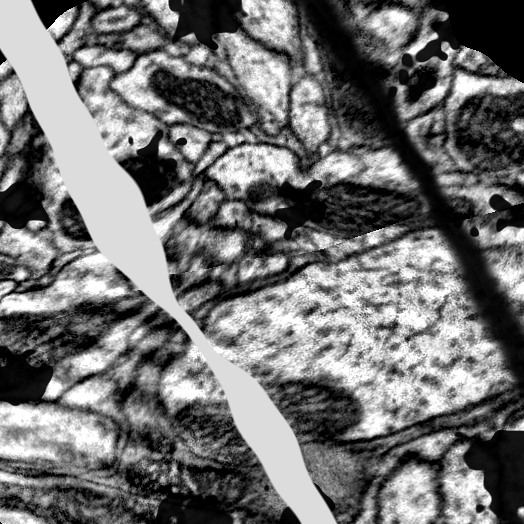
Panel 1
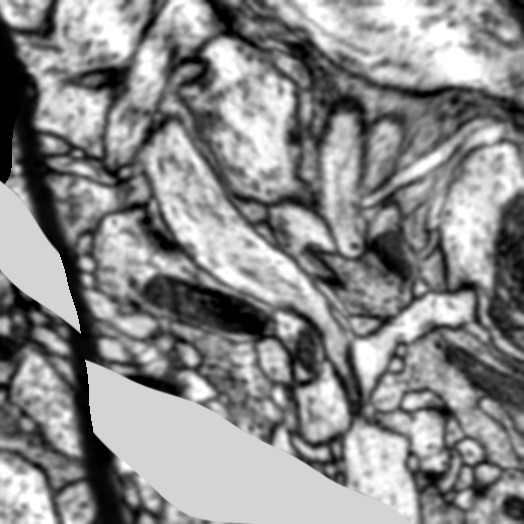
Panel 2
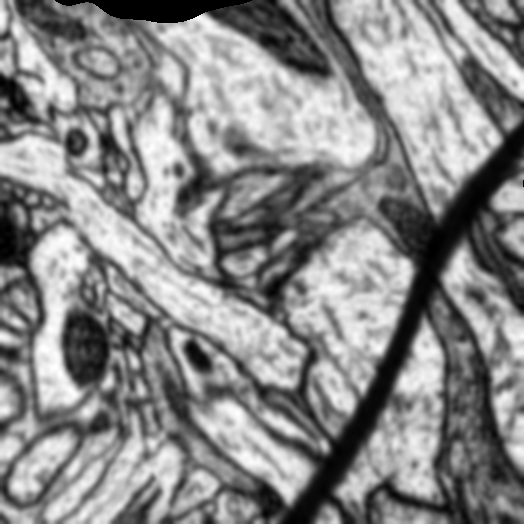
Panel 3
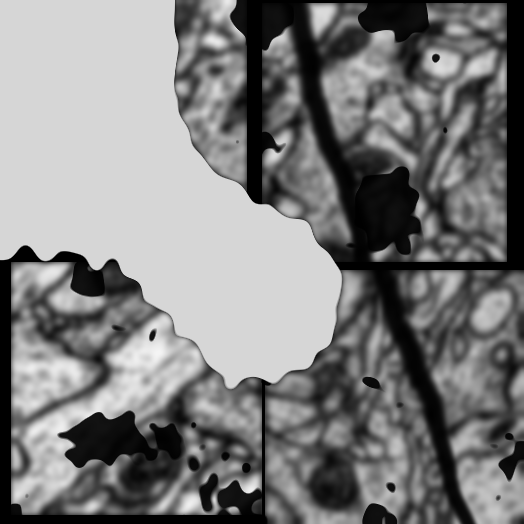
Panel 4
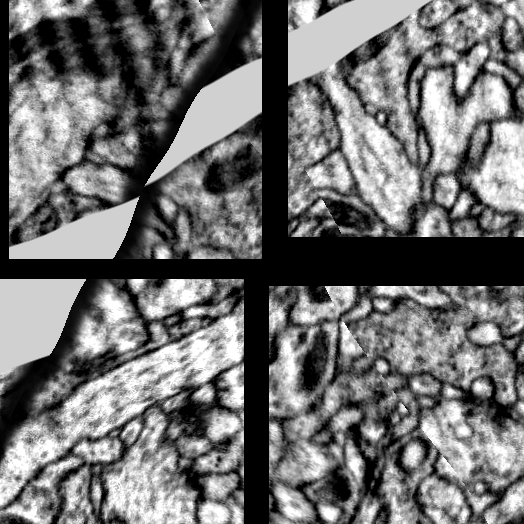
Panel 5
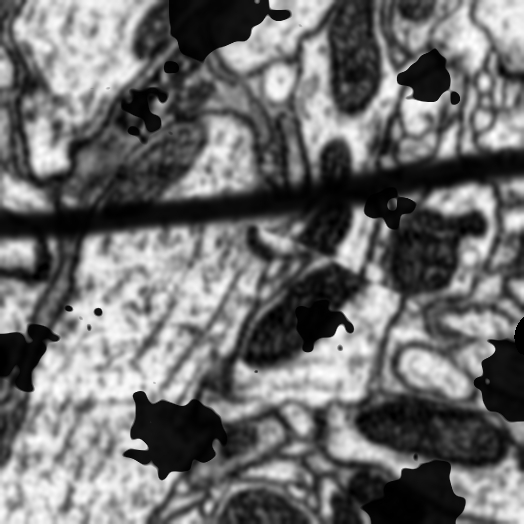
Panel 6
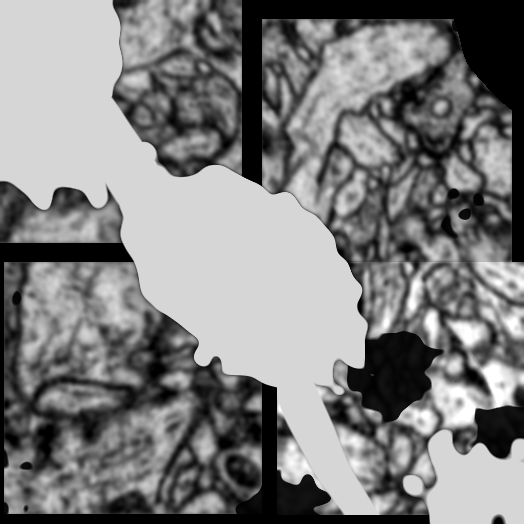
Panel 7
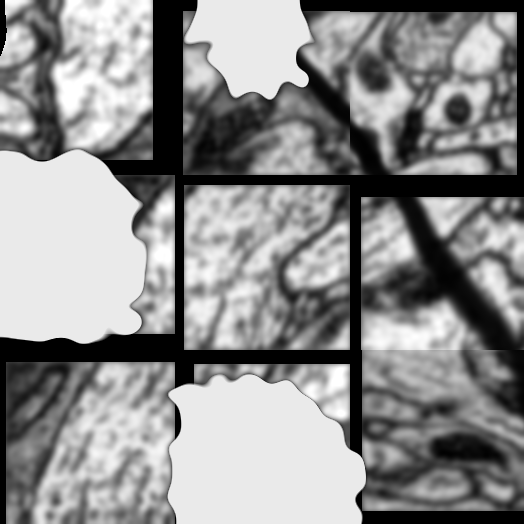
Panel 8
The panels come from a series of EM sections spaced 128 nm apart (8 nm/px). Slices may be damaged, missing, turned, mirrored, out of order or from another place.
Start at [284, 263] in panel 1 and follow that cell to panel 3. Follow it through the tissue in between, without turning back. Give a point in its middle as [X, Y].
[245, 262]

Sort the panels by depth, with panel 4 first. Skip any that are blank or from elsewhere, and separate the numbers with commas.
4, 5, 2, 7, 3, 8, 6, 1

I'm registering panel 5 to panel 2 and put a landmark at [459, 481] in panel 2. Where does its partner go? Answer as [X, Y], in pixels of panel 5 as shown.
[508, 62]

